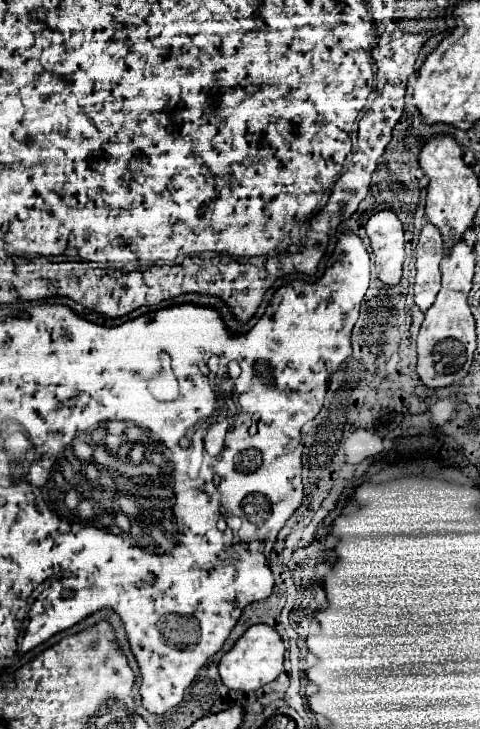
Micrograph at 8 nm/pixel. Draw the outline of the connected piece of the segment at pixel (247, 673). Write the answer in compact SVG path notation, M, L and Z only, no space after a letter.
M253 625L249 627L239 641L221 657L219 675L229 689L237 691L257 691L259 687L275 681L283 673L283 641L279 633L269 625Z

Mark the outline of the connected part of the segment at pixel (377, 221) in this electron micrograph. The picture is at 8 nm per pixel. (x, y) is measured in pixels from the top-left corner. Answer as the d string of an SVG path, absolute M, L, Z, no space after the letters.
M378 211L366 223L366 233L373 224L373 255L377 275L387 285L397 285L401 281L401 265L405 259L403 249L403 225L393 211Z

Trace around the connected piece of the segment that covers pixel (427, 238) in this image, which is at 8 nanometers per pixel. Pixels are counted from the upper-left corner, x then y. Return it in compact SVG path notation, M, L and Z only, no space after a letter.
M429 223L421 229L421 237L417 243L417 275L413 289L413 299L423 313L433 305L439 293L441 259L443 259L443 239L439 237L439 231Z

